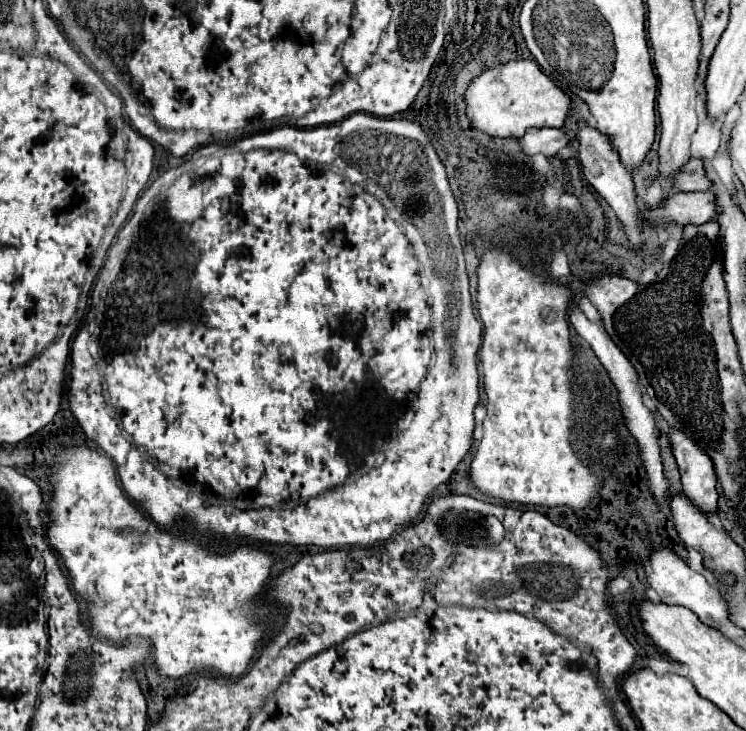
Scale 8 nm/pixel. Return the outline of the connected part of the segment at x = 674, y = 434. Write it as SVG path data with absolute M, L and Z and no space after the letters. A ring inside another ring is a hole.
M681 429L669 431L669 443L677 459L683 491L703 511L717 511L717 489L715 469L711 457Z

